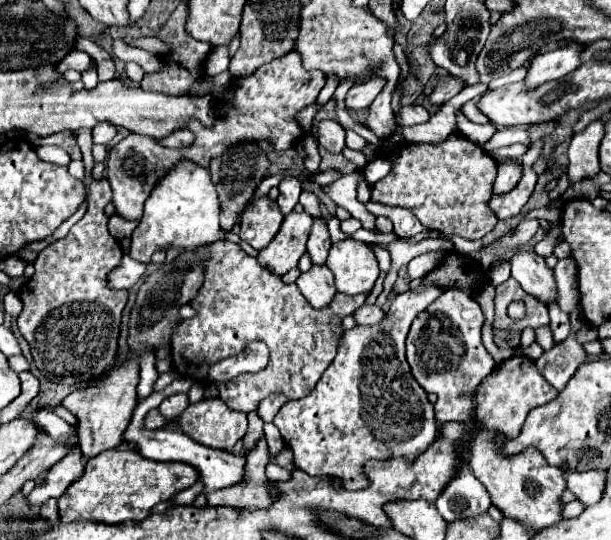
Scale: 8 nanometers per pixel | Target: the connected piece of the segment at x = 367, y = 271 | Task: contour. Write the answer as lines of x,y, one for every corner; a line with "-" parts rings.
356,239
334,243
326,265
336,277
336,289
344,295
368,295
372,293
374,283
380,277
374,251
366,243

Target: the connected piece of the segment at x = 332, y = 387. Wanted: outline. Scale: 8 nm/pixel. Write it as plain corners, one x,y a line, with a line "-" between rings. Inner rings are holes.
420,285
416,289
396,295
382,323
372,327
356,325
354,329
344,333
336,359
322,373
314,391
310,391
302,399
288,401
280,409
280,413
274,417
274,425
278,427
286,445
292,449
296,469
314,477
336,477
342,481
344,489
358,491
370,485
368,477
364,475
366,461
370,459
386,461
392,457
402,457
406,463
414,463
416,457
422,451
426,451
426,447
436,439
434,407
428,401
426,391
416,383
416,379
410,373
410,367
404,355
404,341
418,313
422,313
442,293
444,289
440,287

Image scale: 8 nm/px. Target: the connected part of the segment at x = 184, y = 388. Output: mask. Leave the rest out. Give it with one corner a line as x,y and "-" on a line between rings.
185,376
178,377
164,390
160,392
152,392
142,403
138,403
132,415
132,421
128,425
128,429
124,431
124,443
134,445
134,449
152,461
180,461
186,465
192,465
198,471
198,481
204,483
204,495
214,493
216,489
224,489
224,487
232,487
244,481
244,465
246,465
246,457
244,455
234,455
228,451
216,451
210,447
204,447
196,441
192,441
188,435
184,435
182,431
176,429
156,429
156,431
148,431
144,429
144,418
148,411
158,407
161,402
171,395
177,393
187,393
191,388
194,380

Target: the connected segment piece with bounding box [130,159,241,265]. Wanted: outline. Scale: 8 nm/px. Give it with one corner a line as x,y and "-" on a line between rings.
180,159
166,175
156,183
152,195
144,205
144,215
138,227
132,233
132,247
130,257
140,263
150,263
154,251
178,247
200,247
204,243
214,243
218,240
240,242
240,237
235,232
226,232
220,229
220,201
216,201
216,187
212,187
212,179
208,169
198,167
188,159

